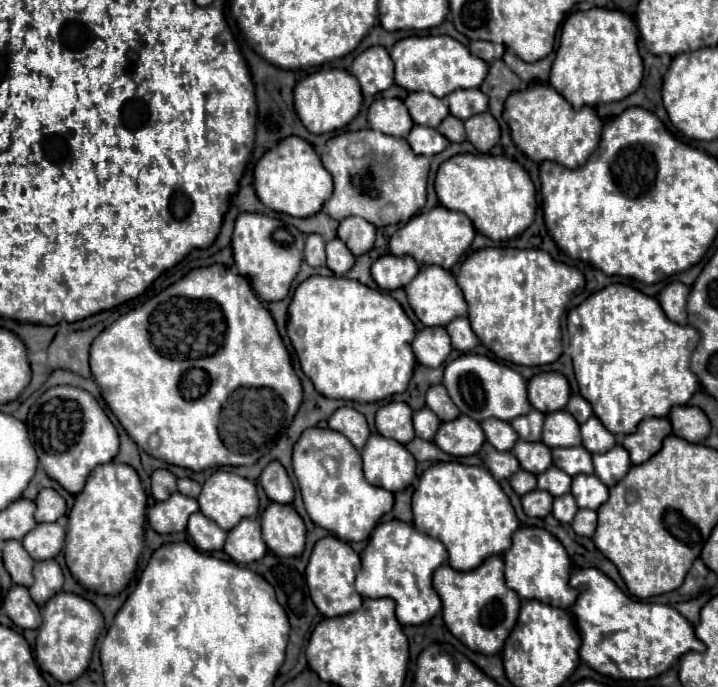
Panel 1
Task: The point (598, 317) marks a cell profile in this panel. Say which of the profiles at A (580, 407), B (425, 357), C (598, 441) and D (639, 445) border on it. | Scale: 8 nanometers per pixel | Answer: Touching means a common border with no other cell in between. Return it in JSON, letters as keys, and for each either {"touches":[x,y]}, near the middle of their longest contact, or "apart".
{"A":{"touches":[588,402]},"B":"apart","C":{"touches":[605,427]},"D":{"touches":[640,422]}}

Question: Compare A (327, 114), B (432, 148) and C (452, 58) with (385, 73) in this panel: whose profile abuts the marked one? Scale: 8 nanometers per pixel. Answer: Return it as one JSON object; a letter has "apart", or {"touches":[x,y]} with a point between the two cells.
{"A":{"touches":[357,82]},"B":"apart","C":{"touches":[393,65]}}

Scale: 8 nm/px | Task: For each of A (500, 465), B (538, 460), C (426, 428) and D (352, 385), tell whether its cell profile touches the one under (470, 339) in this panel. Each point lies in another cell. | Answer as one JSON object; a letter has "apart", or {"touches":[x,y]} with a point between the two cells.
{"A":"apart","B":"apart","C":"apart","D":"apart"}

